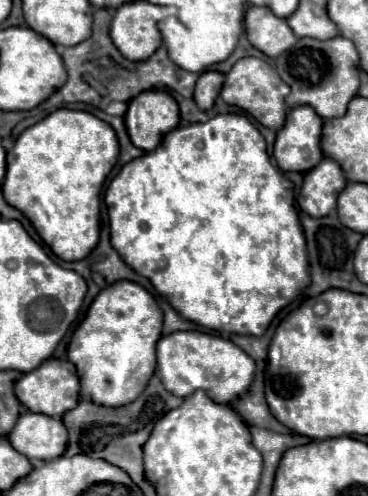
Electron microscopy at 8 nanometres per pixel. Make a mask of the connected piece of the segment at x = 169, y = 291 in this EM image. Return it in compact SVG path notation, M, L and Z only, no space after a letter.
M226 113L216 115L206 123L190 123L186 127L178 127L164 141L150 153L144 153L130 163L122 167L122 171L112 179L108 185L106 197L108 215L110 215L110 237L112 247L120 253L120 257L138 273L150 279L154 289L164 295L170 305L188 321L202 325L212 331L220 333L238 333L238 335L264 335L272 319L278 315L280 309L290 305L296 295L310 285L310 273L308 273L308 251L304 241L304 231L298 219L298 211L294 209L294 193L292 183L282 175L282 171L270 161L266 151L266 141L260 135L260 131L248 121L246 115L238 113Z

